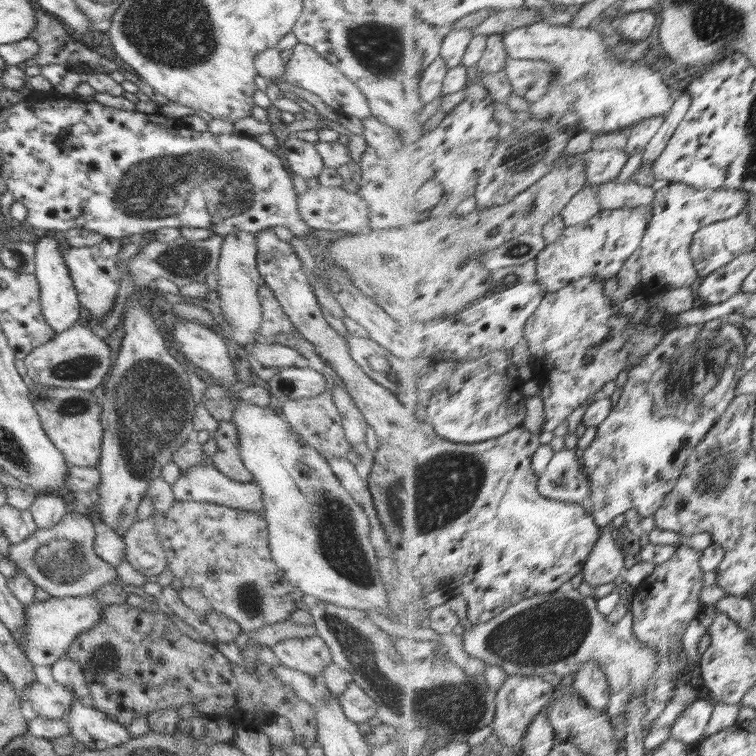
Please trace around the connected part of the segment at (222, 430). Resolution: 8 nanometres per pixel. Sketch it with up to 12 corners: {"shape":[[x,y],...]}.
{"shape":[[219,421],[210,462],[234,482],[253,483],[236,426]]}

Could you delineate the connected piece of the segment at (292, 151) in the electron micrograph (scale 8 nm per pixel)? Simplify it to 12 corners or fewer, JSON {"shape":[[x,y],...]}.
{"shape":[[289,136],[283,148],[294,175],[318,178],[315,144]]}

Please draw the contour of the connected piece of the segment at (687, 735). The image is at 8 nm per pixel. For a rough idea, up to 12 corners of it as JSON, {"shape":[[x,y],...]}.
{"shape":[[698,700],[677,719],[672,737],[694,748],[715,701]]}

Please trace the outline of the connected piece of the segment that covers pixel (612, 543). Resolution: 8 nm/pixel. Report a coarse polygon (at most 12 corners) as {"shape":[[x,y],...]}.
{"shape":[[610,527],[587,562],[592,587],[625,575],[622,546]]}

